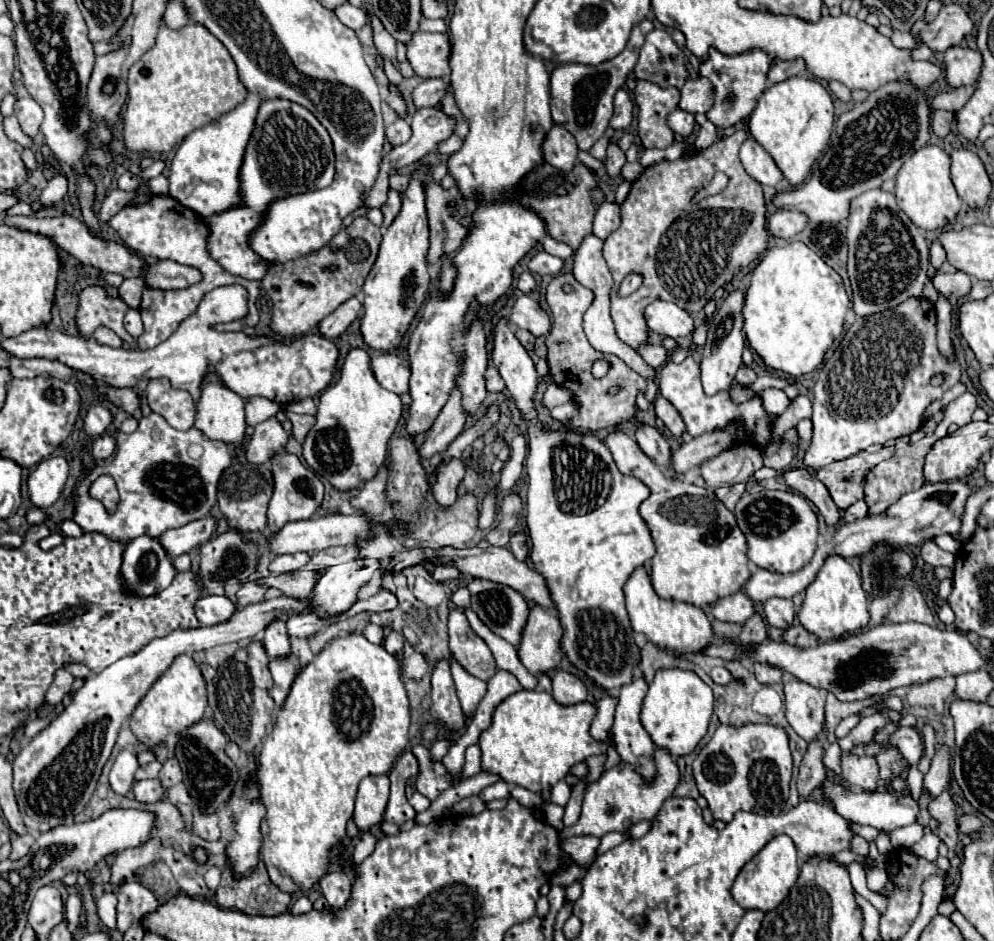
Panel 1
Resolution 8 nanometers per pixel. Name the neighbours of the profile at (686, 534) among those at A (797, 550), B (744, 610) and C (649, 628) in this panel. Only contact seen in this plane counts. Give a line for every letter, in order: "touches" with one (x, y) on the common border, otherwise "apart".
A: touches (744, 536)
B: touches (724, 597)
C: touches (670, 598)

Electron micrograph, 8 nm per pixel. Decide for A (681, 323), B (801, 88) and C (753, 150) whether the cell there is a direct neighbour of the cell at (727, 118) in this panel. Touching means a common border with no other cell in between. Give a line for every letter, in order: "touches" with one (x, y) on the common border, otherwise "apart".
A: apart
B: touches (755, 104)
C: apart

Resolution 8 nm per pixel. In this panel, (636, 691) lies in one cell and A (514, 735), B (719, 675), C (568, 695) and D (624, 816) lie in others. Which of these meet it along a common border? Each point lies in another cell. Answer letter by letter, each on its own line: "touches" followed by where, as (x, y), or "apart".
A: touches (612, 737)
B: apart
C: apart
D: touches (639, 770)

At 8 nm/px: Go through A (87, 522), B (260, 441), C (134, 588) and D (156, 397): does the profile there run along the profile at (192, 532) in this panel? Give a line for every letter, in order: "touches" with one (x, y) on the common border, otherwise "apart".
A: touches (182, 526)
B: apart
C: touches (163, 548)
D: apart

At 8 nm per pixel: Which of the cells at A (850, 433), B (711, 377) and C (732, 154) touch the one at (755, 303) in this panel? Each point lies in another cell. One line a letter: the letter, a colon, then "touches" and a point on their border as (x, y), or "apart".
A: touches (821, 363)
B: touches (743, 317)
C: touches (760, 256)

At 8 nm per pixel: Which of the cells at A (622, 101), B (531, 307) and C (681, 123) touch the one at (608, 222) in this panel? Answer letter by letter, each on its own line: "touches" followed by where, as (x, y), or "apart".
A: apart
B: apart
C: apart

